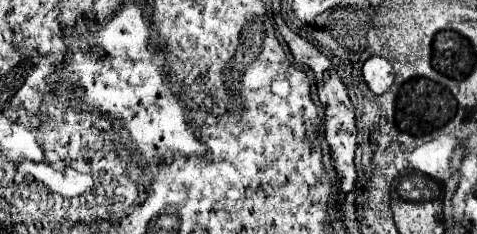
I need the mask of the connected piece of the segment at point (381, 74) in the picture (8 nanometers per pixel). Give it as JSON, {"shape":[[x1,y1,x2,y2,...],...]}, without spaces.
{"shape":[[371,56,363,64,363,78,373,94,385,94,395,82,393,64,383,56]]}

